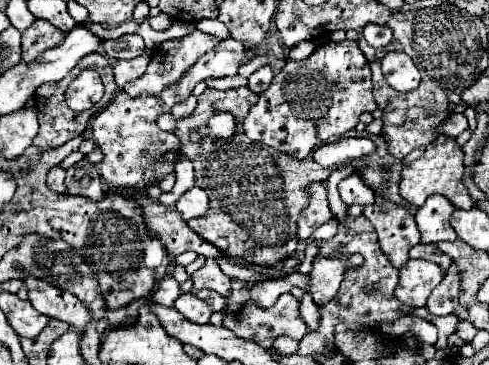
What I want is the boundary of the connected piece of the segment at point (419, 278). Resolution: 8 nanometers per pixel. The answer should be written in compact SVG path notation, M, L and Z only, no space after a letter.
M411 260L399 270L399 284L395 288L395 298L407 306L425 306L429 294L441 284L445 272L427 260Z

